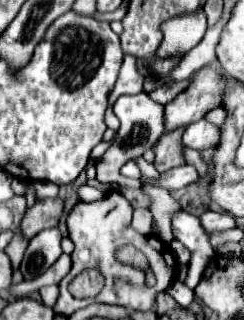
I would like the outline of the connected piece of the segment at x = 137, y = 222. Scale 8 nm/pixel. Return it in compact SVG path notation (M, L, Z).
M134 209L134 219L132 225L138 233L142 235L150 235L152 233L152 213L144 211L144 209Z

